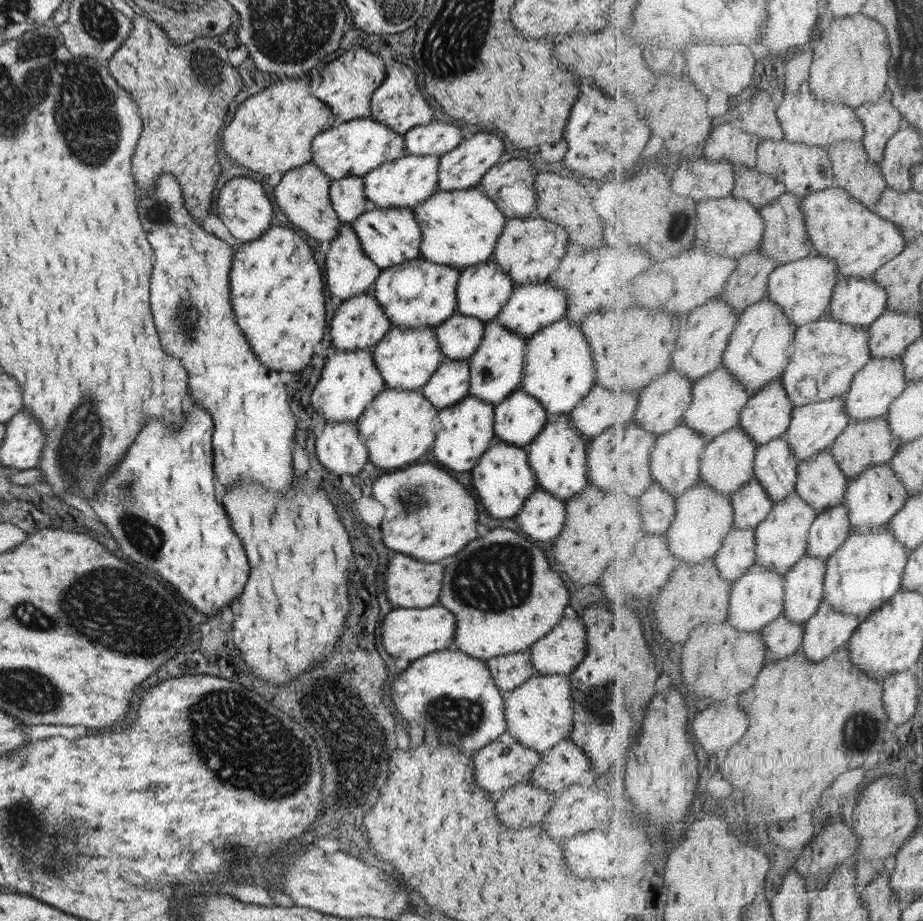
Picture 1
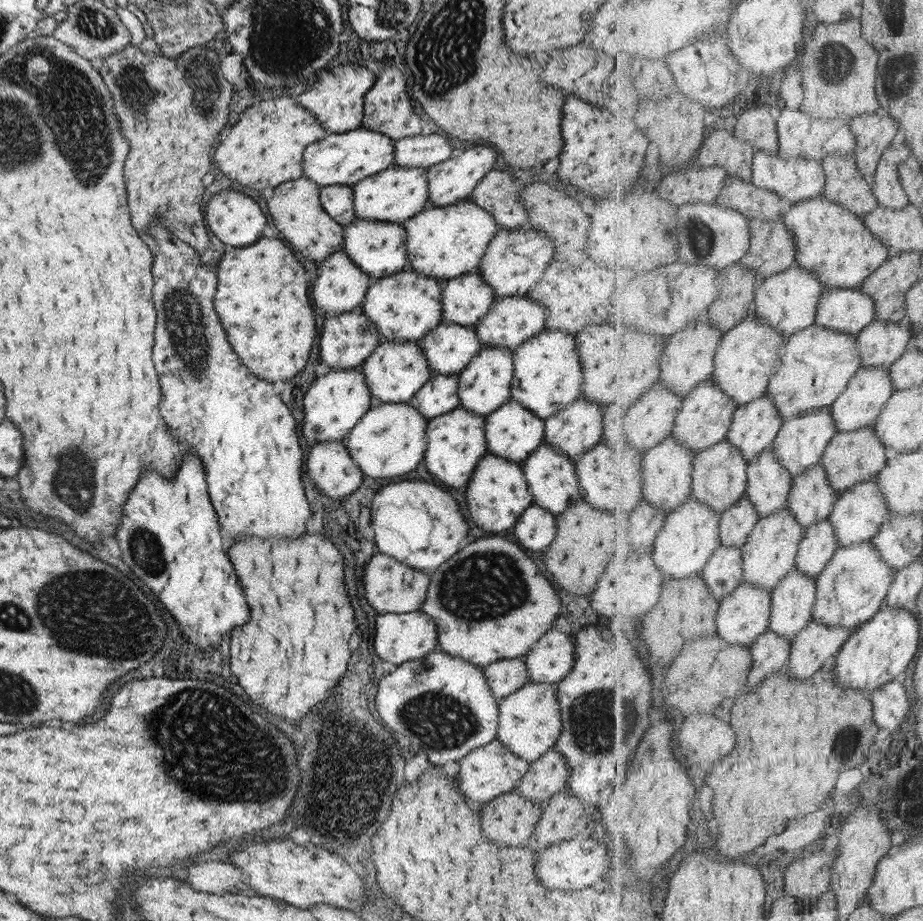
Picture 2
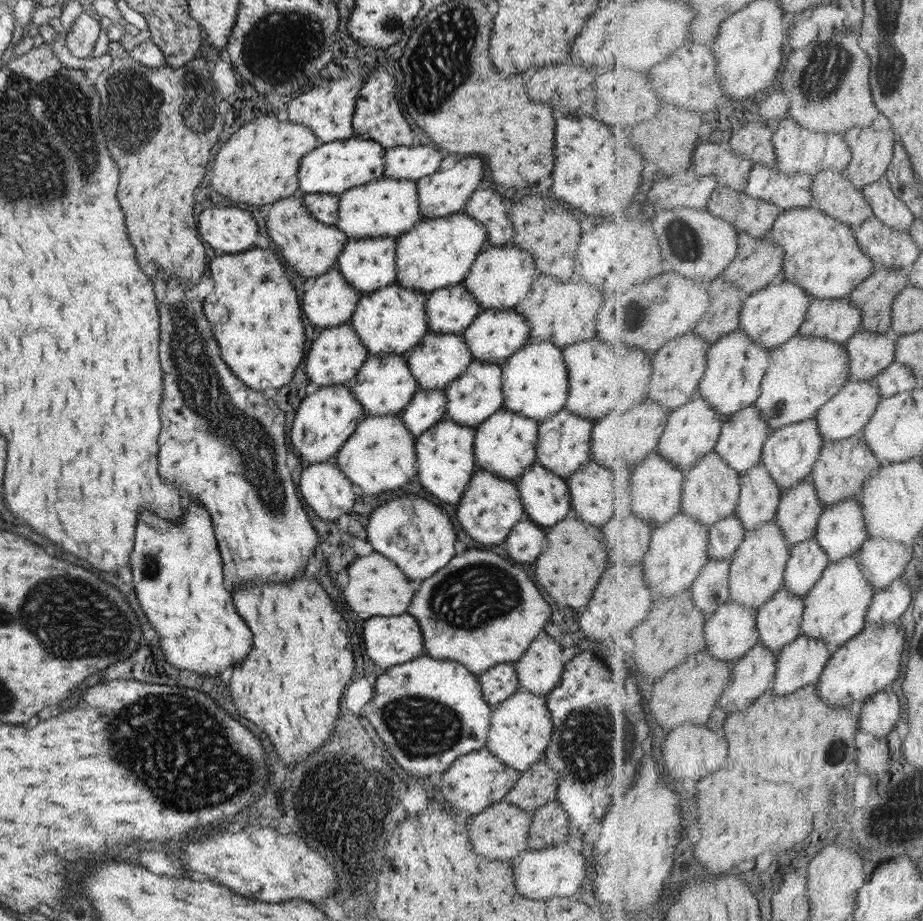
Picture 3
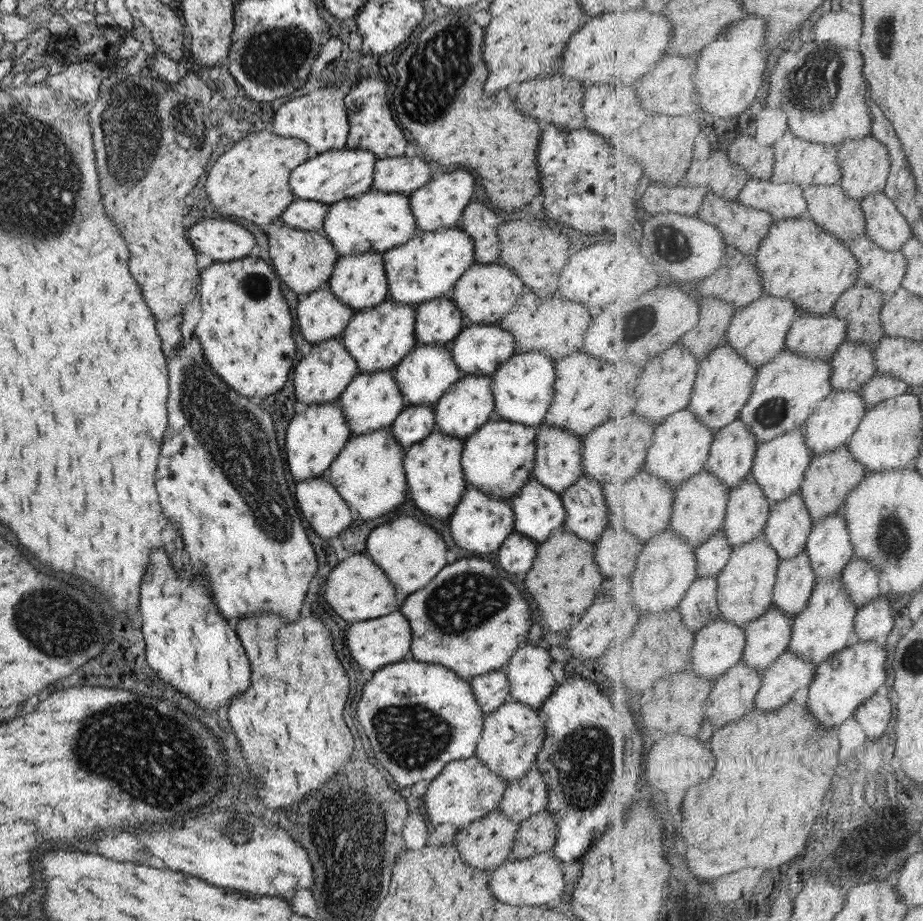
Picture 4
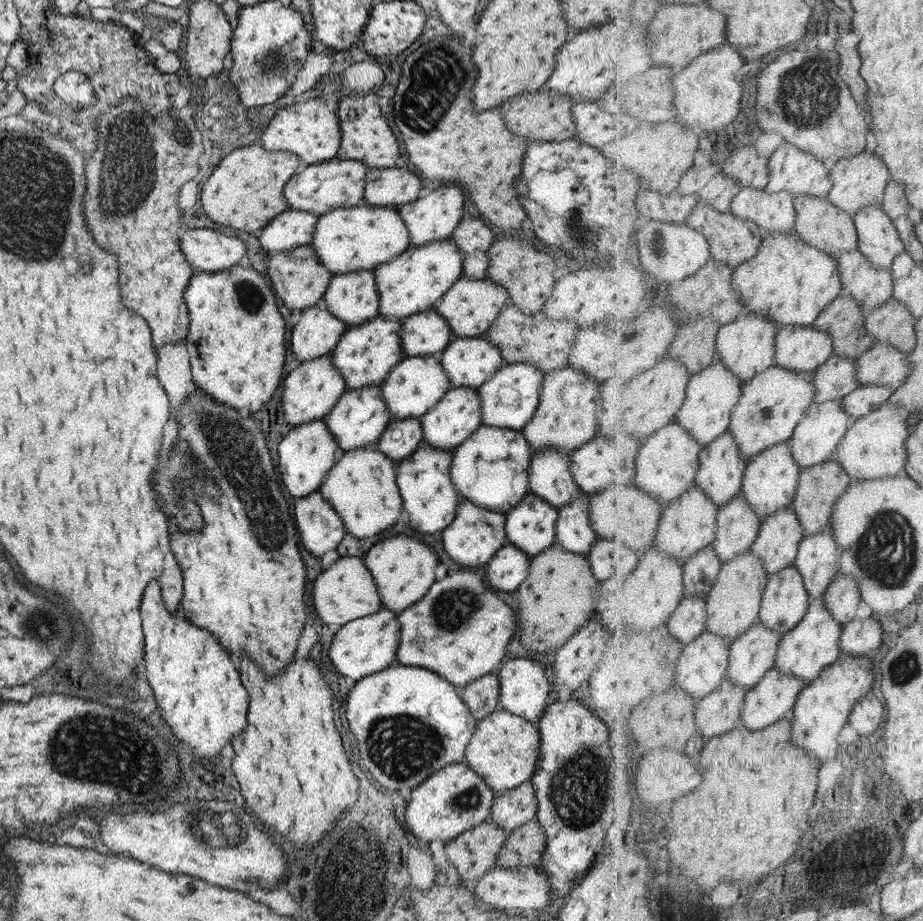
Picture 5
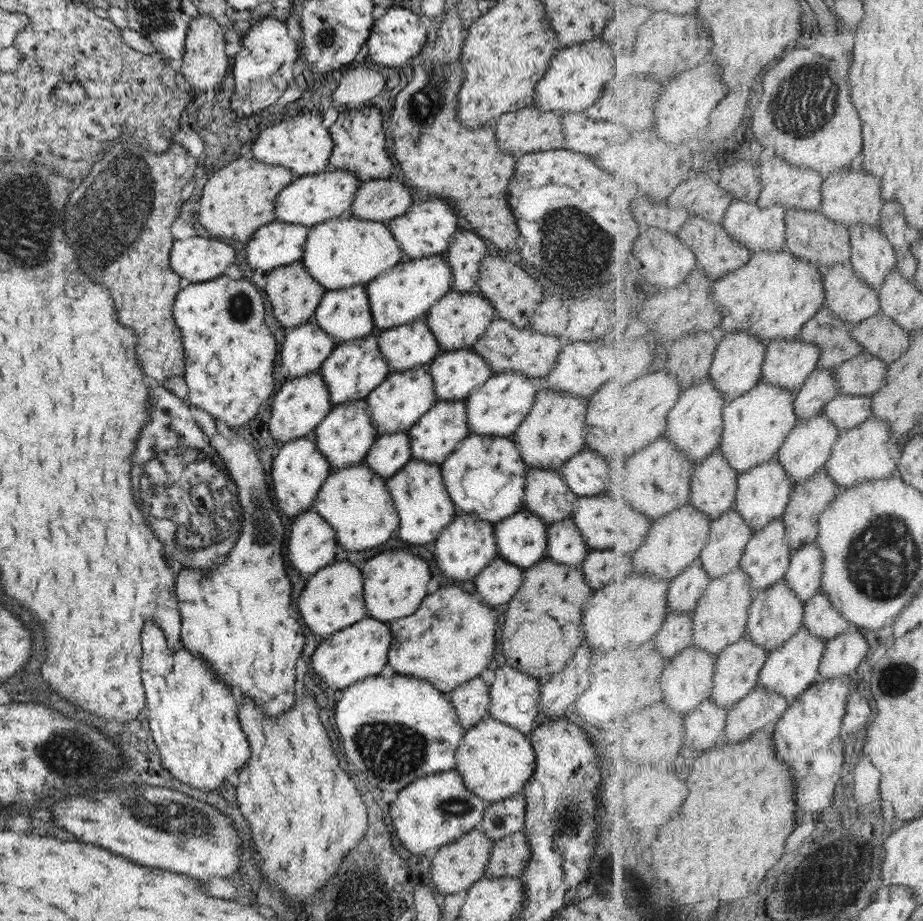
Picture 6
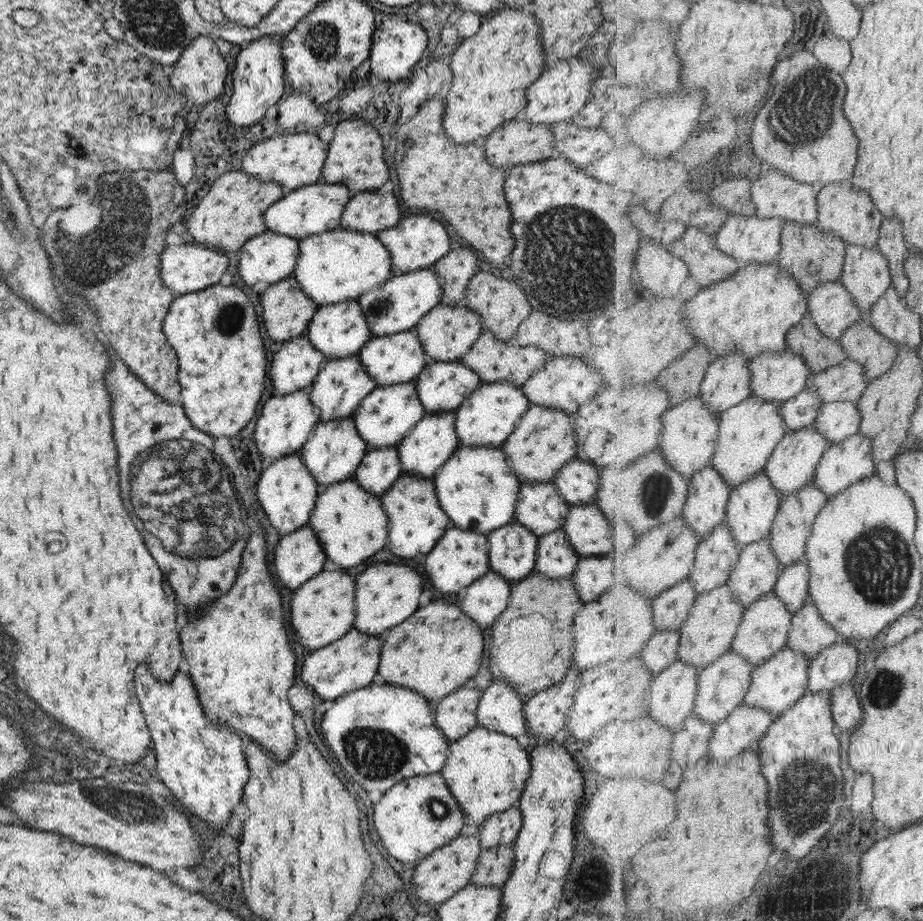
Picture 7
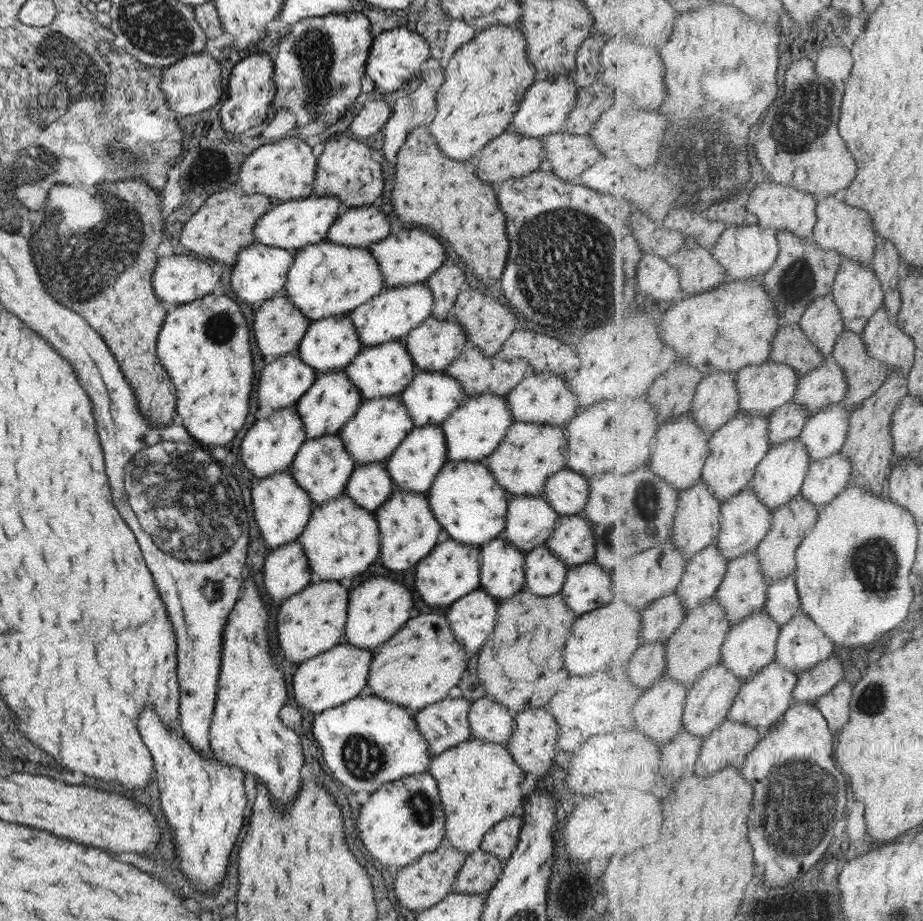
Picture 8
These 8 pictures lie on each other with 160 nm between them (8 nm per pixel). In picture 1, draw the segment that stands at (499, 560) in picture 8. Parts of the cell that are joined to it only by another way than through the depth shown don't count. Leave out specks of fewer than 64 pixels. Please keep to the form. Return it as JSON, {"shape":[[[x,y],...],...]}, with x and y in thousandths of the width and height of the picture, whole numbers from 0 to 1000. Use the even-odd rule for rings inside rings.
{"shape":[[[606,448],[600,452],[599,458],[590,459],[586,469],[569,484],[571,502],[577,511],[582,529],[612,545],[636,528],[636,481],[636,476],[618,461],[615,448]]]}

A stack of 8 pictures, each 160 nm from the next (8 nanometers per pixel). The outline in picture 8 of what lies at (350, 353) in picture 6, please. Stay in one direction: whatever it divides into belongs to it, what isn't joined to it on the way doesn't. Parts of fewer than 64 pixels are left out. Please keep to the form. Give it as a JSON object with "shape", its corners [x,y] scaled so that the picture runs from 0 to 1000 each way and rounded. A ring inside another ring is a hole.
{"shape":[[[372,400],[341,407],[337,419],[321,434],[319,441],[326,453],[332,477],[338,477],[352,470],[365,471],[392,435],[389,425],[379,416]]]}

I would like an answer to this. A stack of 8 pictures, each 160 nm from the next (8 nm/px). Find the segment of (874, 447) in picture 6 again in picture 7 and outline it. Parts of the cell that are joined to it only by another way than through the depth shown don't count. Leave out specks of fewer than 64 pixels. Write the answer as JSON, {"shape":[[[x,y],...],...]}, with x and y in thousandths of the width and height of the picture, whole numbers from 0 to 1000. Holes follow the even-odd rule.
{"shape":[[[928,470],[897,485],[884,510],[885,530],[898,539],[949,515],[946,477]]]}

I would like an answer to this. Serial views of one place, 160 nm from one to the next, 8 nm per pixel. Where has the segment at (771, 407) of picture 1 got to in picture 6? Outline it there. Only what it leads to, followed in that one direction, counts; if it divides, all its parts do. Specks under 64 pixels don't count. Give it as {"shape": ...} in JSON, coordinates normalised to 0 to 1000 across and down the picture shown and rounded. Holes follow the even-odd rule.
{"shape":[[[776,486],[763,501],[753,505],[749,546],[770,565],[778,564],[796,552],[800,516],[800,510],[792,506],[781,486]]]}

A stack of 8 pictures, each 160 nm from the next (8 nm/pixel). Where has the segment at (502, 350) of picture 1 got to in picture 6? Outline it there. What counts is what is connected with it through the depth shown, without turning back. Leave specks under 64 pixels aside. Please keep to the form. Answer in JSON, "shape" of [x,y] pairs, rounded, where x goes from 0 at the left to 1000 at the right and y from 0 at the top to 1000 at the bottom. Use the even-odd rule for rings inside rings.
{"shape":[[[473,434],[457,450],[450,460],[440,468],[443,474],[444,497],[477,505],[482,496],[507,471],[505,441],[503,434]]]}

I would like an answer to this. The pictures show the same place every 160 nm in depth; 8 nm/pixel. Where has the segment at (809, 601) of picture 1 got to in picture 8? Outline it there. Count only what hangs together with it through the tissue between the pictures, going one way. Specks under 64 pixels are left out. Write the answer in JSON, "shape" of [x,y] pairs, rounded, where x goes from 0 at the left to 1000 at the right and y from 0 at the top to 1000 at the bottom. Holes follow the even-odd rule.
{"shape":[[[783,719],[761,730],[754,742],[746,746],[746,755],[741,769],[740,790],[762,802],[766,801],[787,784],[789,774],[804,746],[806,746],[806,739]]]}

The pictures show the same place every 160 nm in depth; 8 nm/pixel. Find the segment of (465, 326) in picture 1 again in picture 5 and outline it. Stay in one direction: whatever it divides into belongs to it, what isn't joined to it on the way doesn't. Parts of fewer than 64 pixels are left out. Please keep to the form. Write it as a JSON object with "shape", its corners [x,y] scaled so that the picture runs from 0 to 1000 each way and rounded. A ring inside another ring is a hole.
{"shape":[[[475,387],[436,389],[418,406],[412,417],[412,429],[421,446],[424,457],[454,454],[482,428],[488,419]]]}

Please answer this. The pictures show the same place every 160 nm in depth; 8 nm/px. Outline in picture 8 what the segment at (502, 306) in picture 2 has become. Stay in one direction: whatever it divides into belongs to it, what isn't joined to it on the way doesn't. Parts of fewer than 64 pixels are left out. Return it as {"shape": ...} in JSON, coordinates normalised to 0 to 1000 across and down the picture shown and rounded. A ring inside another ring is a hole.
{"shape":[[[450,402],[443,417],[432,427],[433,438],[447,463],[476,461],[504,433],[499,418],[479,403]]]}

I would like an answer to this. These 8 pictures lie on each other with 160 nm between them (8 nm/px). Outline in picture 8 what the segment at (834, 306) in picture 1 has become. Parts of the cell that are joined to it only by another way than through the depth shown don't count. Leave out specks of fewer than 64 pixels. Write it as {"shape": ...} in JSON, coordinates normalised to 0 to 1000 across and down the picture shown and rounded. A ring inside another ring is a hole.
{"shape":[[[831,392],[823,396],[804,400],[800,407],[802,445],[816,451],[834,454],[841,443],[860,434],[868,407],[859,397],[842,392]]]}

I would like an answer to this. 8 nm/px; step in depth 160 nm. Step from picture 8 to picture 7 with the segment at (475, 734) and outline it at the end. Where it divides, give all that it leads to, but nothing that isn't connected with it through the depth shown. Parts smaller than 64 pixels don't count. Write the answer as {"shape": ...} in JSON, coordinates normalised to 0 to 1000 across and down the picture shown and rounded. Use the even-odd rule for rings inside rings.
{"shape":[[[533,737],[532,740],[520,754],[515,769],[517,788],[556,801],[571,797],[564,773],[569,761],[556,751],[551,743],[545,743],[541,737]]]}

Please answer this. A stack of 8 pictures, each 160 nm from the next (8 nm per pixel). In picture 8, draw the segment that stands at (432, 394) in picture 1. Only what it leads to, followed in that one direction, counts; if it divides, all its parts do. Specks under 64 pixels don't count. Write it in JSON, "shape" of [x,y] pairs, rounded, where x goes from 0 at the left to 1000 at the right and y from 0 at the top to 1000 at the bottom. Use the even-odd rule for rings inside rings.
{"shape":[[[411,501],[385,506],[372,536],[392,553],[404,557],[423,542],[426,531],[416,501]]]}

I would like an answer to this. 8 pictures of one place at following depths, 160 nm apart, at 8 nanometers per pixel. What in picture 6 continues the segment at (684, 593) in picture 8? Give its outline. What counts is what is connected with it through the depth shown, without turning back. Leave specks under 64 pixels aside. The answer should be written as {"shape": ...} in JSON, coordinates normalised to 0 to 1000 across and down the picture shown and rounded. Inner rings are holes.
{"shape":[[[796,552],[771,566],[768,588],[757,607],[769,626],[776,629],[789,624],[803,615],[808,594],[817,581],[818,575]]]}

